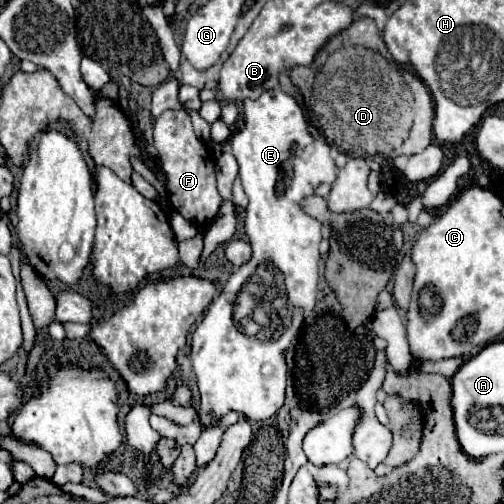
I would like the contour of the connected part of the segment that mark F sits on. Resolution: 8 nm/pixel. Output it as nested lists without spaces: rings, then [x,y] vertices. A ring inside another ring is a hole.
[[[166,110],[154,124],[154,148],[158,150],[158,162],[160,162],[160,168],[166,176],[166,190],[170,194],[170,202],[172,206],[192,224],[198,224],[198,226],[208,226],[216,214],[218,214],[218,208],[220,208],[220,194],[216,190],[216,164],[214,160],[210,158],[210,154],[206,152],[206,146],[196,138],[194,134],[194,128],[192,128],[192,120],[190,120],[190,114],[186,110]]]

